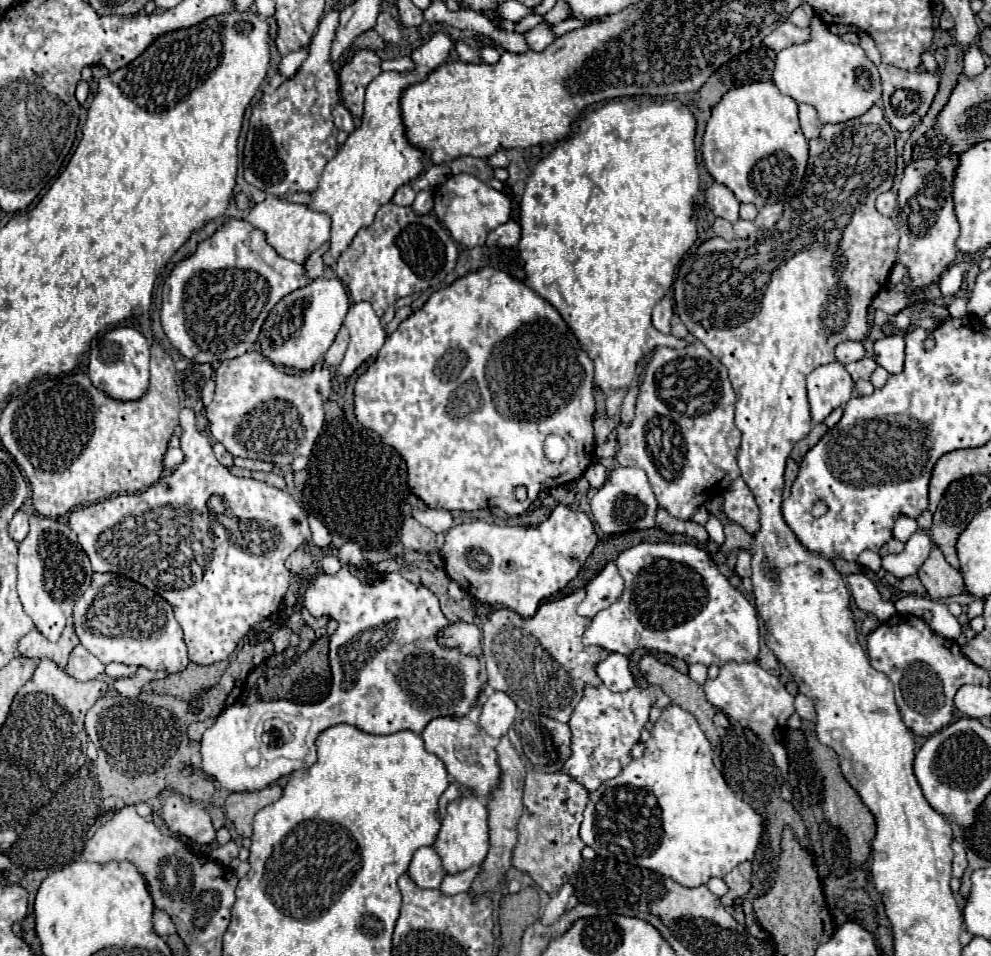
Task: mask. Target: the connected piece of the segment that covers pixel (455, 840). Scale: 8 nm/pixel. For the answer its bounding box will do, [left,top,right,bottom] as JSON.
[434,795,488,875]

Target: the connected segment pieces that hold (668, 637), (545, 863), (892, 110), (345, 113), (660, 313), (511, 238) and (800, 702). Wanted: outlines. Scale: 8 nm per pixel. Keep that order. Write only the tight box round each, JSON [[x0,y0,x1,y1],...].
[[584,543,758,667],[512,771,588,895],[878,65,942,133],[334,103,354,133],[652,297,674,333],[486,221,520,247],[794,693,816,721]]

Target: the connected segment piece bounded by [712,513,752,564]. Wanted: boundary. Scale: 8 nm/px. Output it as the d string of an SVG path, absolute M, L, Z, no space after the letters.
M724 513L718 515L718 519L724 523L724 533L726 533L726 541L720 546L718 552L712 558L718 564L724 564L728 555L734 549L750 549L752 547L752 535L746 533L738 523L730 521Z

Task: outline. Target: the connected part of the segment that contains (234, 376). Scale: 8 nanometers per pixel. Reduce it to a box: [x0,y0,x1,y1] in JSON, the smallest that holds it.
[206,351,332,465]

